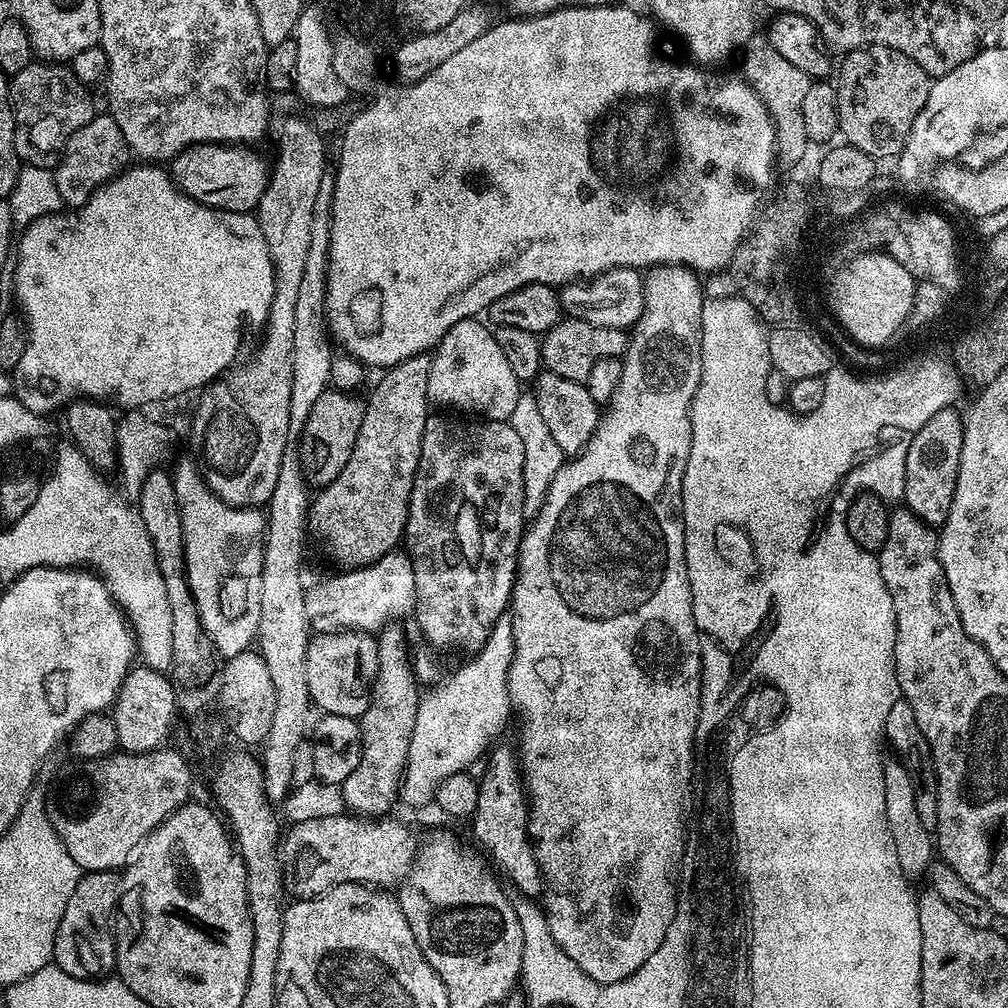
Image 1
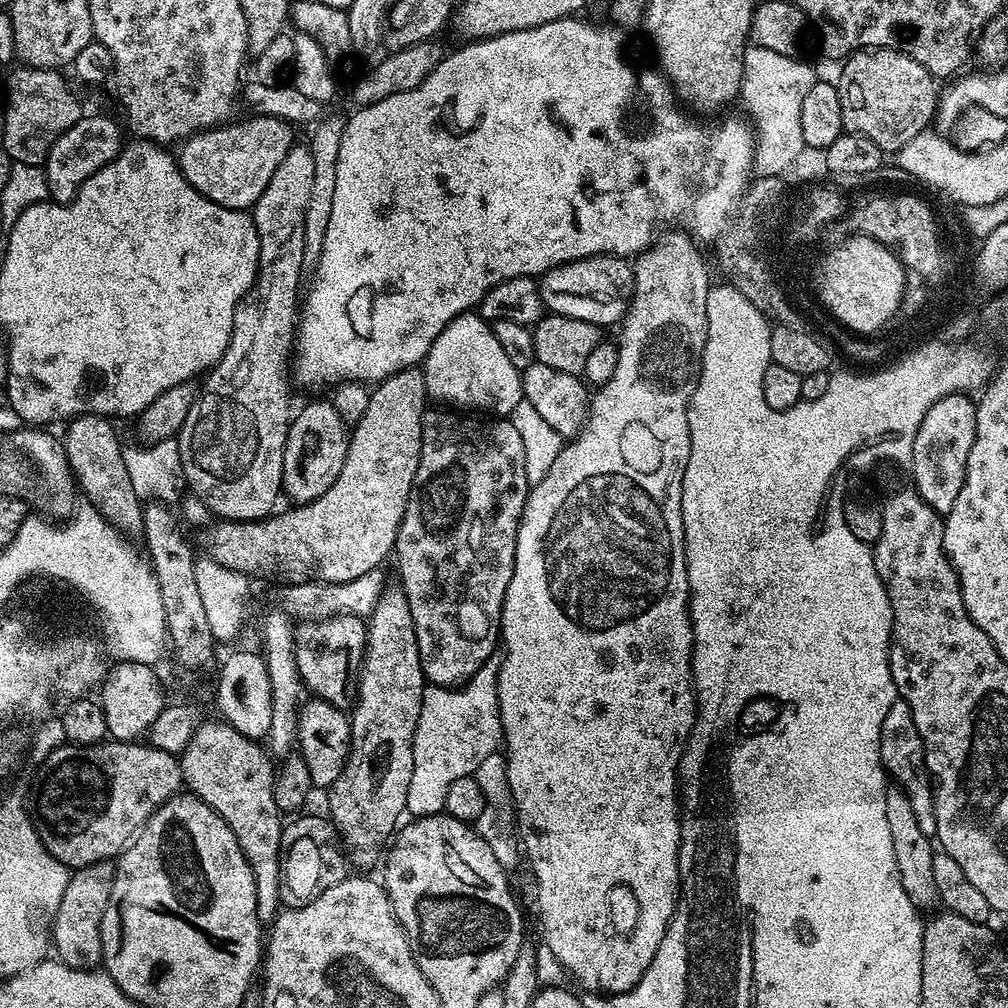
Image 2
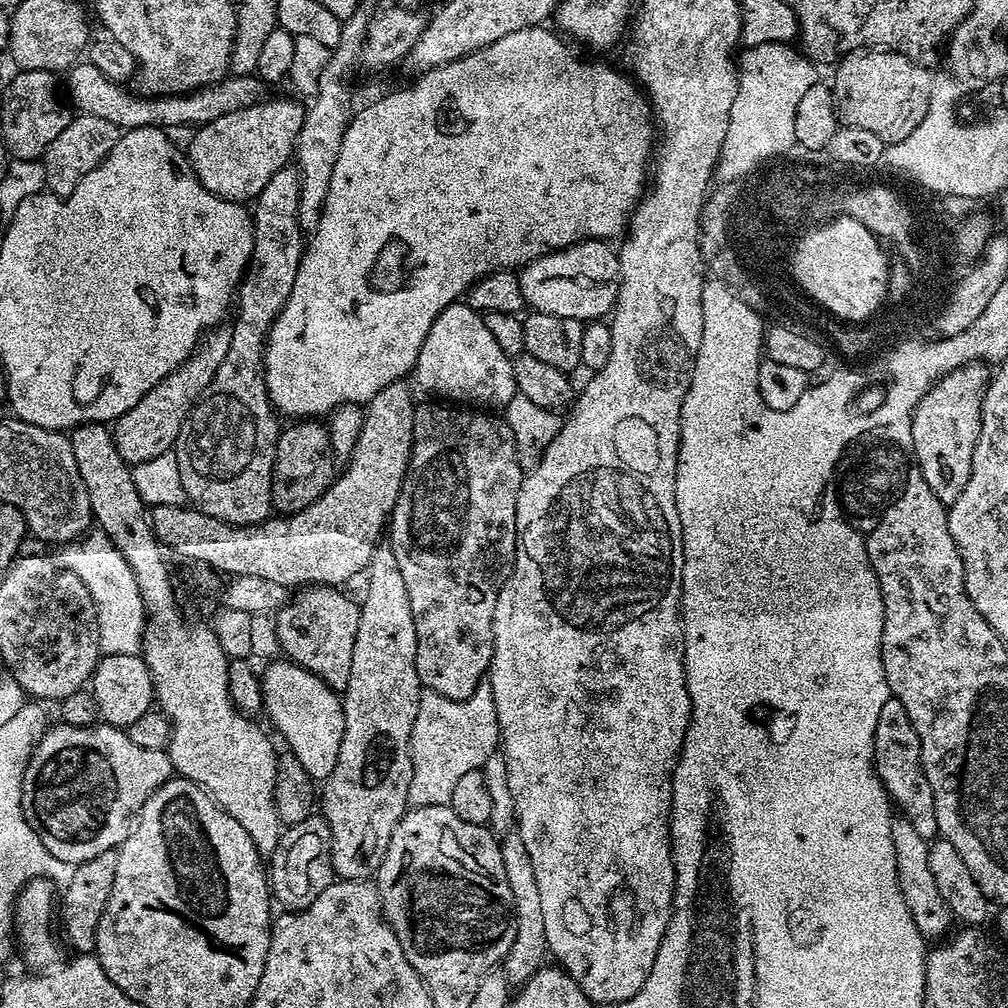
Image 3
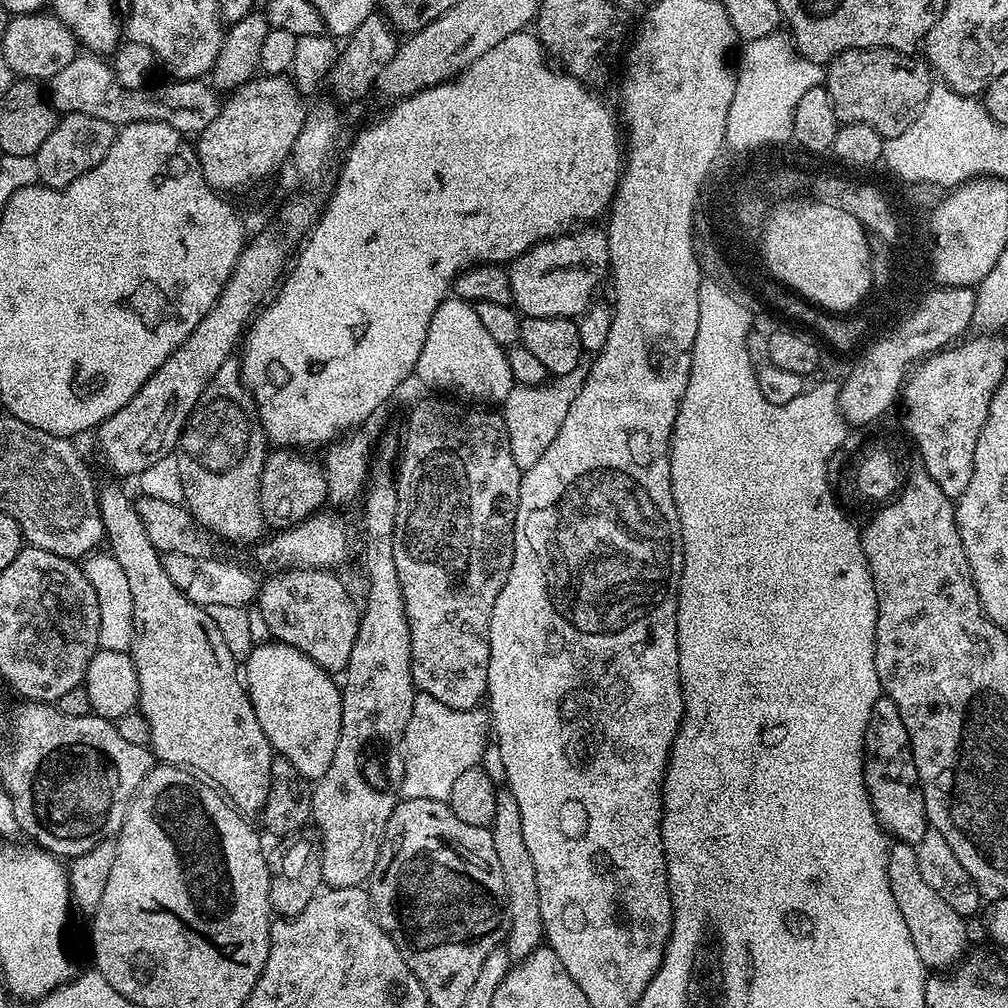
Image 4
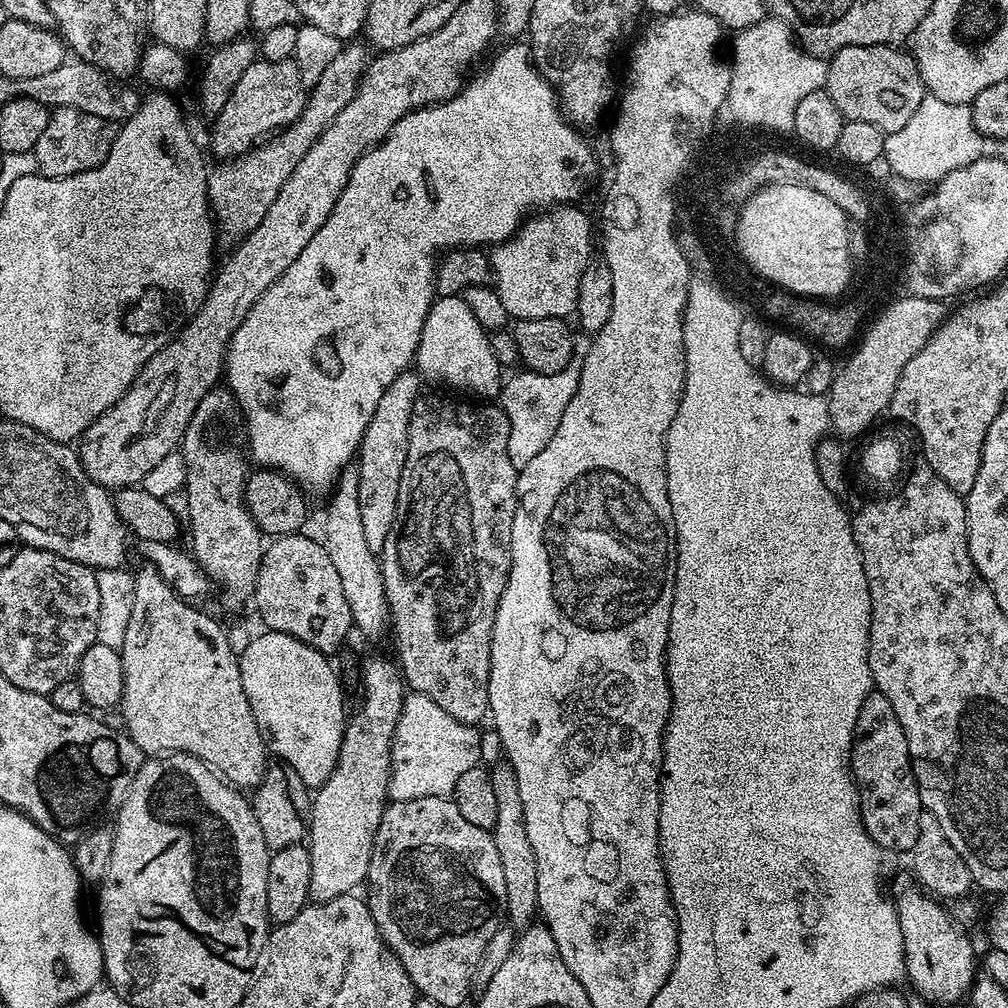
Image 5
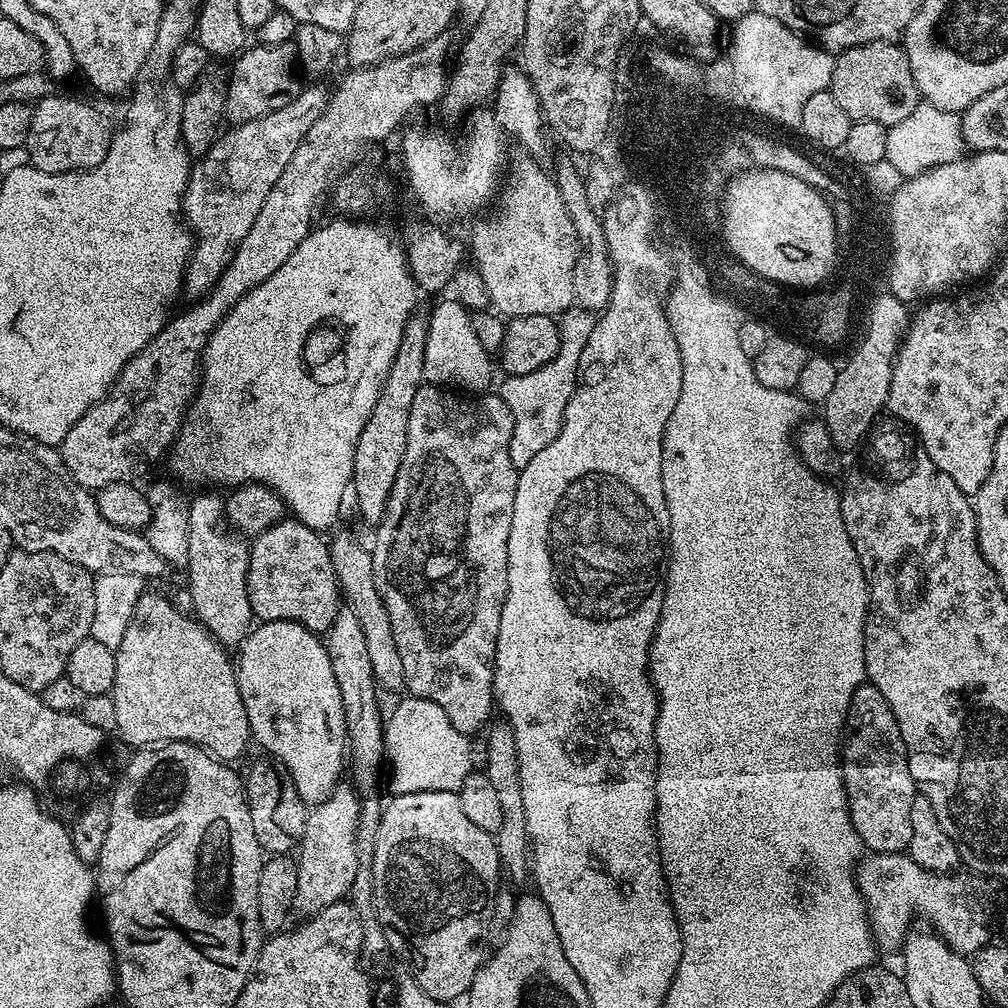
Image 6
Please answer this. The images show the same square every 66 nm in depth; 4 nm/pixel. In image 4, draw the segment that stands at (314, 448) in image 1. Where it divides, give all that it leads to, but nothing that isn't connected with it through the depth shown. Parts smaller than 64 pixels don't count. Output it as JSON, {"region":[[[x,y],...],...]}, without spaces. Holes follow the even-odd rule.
{"region":[[[287,446],[269,451],[262,466],[260,479],[260,505],[265,525],[272,530],[283,530],[300,524],[306,518],[316,515],[329,503],[327,478],[323,463],[311,460],[309,453]]]}

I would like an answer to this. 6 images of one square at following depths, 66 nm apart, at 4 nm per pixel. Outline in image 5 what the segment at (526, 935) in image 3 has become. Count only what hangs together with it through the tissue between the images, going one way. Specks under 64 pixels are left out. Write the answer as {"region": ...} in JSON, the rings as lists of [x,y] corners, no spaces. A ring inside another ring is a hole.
{"region":[[[501,762],[496,769],[491,769],[490,775],[498,806],[498,815],[490,831],[506,881],[506,920],[514,929],[523,930],[538,916],[538,858],[534,858],[534,846],[530,846],[530,837],[526,835],[526,814],[522,814],[522,793],[518,790],[514,770],[507,762]]]}

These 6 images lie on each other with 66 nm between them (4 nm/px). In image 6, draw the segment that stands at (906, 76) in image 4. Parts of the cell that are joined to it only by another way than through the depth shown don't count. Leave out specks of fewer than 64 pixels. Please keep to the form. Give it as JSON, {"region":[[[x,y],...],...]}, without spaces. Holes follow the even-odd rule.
{"region":[[[875,40],[845,48],[835,57],[835,62],[830,90],[852,121],[869,120],[891,126],[902,122],[921,103],[920,91],[914,86],[908,59],[899,43]]]}

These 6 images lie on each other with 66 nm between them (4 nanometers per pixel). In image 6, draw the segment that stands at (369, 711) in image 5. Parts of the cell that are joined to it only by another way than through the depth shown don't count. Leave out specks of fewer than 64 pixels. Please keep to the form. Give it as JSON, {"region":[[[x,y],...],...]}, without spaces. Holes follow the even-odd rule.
{"region":[[[341,782],[336,785],[333,792],[309,811],[308,822],[304,825],[304,833],[300,835],[298,841],[298,859],[296,869],[298,870],[298,894],[296,895],[297,913],[301,912],[301,917],[311,918],[319,916],[326,906],[334,906],[341,903],[351,893],[354,874],[360,865],[360,859],[356,853],[356,827],[360,821],[361,797],[355,787],[346,786]]]}

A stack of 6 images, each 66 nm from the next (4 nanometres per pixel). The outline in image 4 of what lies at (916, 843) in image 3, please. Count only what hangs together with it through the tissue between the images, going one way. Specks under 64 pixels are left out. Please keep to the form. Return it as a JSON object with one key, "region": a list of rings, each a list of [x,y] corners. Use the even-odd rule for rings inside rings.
{"region":[[[893,843],[888,850],[888,877],[890,891],[902,910],[902,918],[910,930],[914,950],[928,970],[948,970],[960,963],[966,955],[968,928],[965,917],[959,916],[947,902],[928,885],[922,870],[918,870],[916,849],[910,844]]]}

